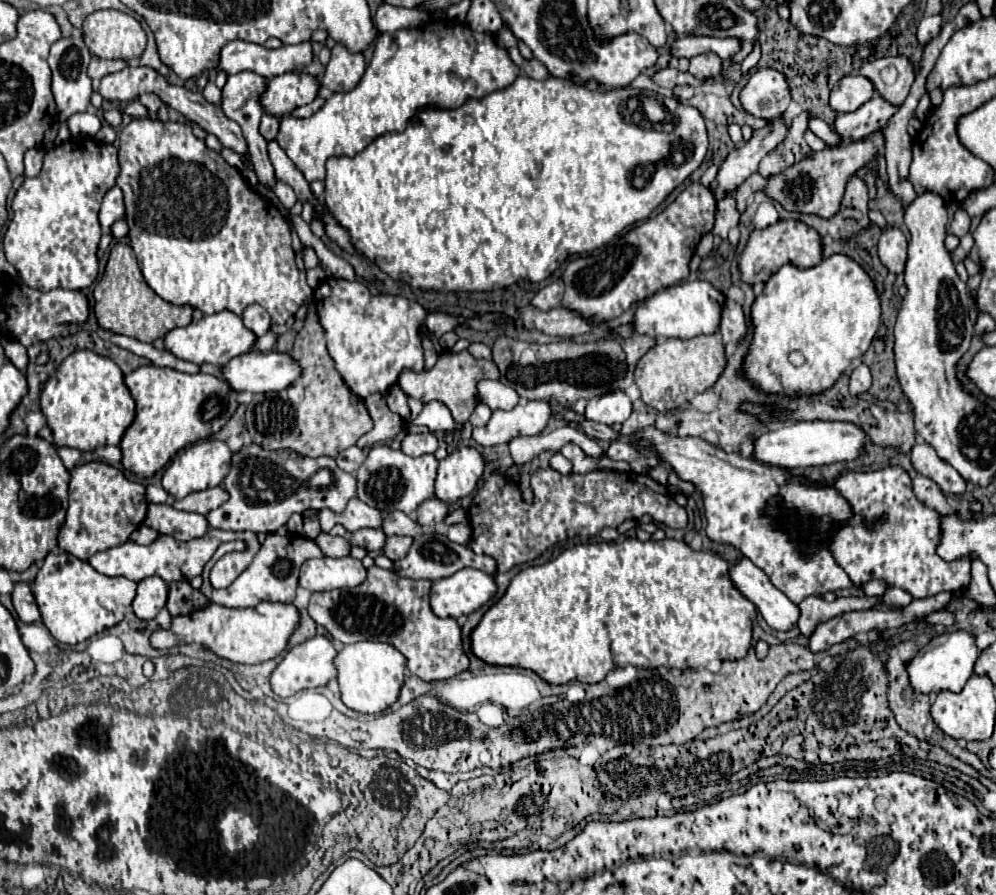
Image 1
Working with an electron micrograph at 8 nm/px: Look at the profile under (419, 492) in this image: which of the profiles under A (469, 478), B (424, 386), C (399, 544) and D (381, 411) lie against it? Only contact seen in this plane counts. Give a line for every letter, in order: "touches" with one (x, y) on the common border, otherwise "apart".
A: touches (435, 478)
B: apart
C: apart
D: touches (377, 444)

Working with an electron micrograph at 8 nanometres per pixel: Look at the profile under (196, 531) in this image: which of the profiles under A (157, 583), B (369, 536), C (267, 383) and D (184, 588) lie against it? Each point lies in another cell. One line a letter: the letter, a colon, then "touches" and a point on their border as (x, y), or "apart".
A: apart
B: apart
C: apart
D: apart

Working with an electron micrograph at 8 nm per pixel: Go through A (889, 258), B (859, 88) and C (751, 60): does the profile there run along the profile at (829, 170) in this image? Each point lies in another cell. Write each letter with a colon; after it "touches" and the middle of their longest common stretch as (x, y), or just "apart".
A: apart
B: apart
C: apart

